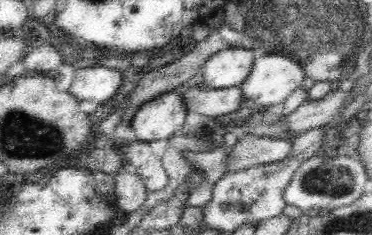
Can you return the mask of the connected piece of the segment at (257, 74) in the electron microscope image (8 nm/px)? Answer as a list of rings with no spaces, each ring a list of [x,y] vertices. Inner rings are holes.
[[[264,54],[254,59],[250,74],[240,86],[240,92],[249,104],[256,102],[265,109],[284,102],[287,96],[302,86],[305,77],[305,70],[302,70],[301,65],[290,57]]]

